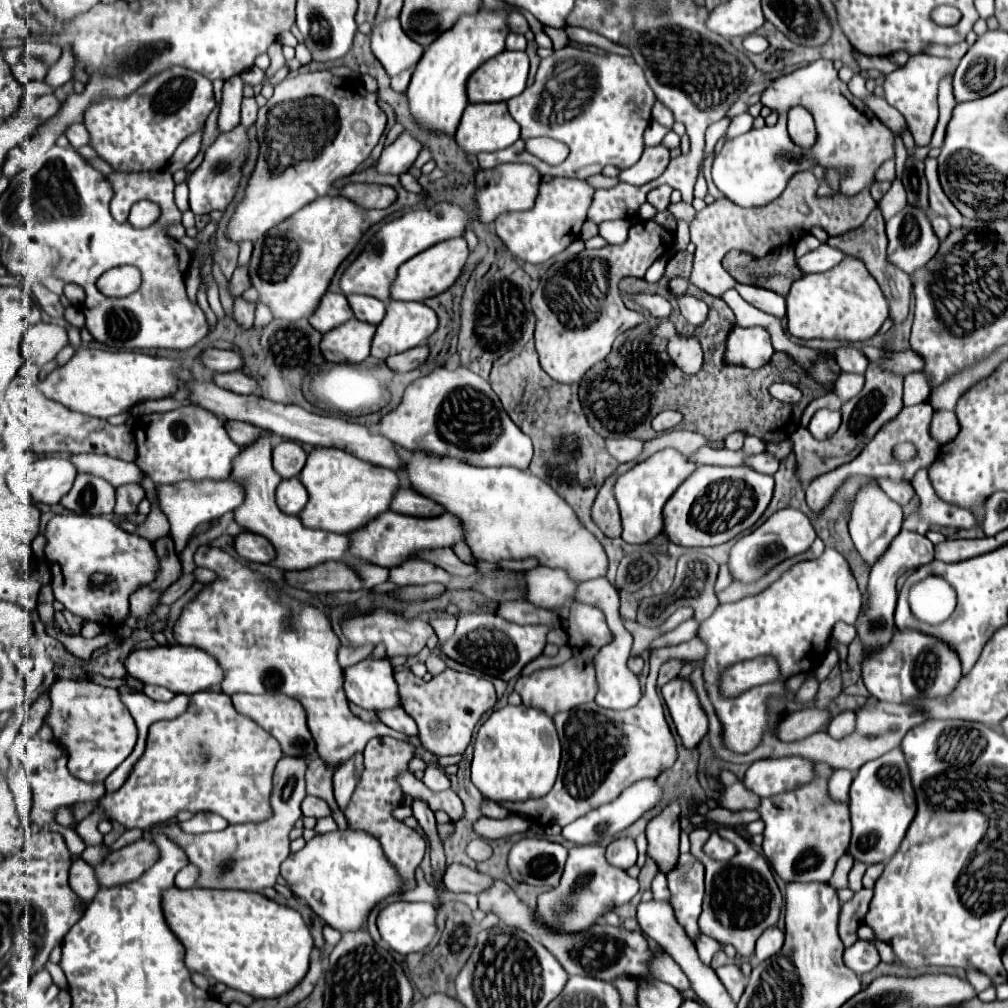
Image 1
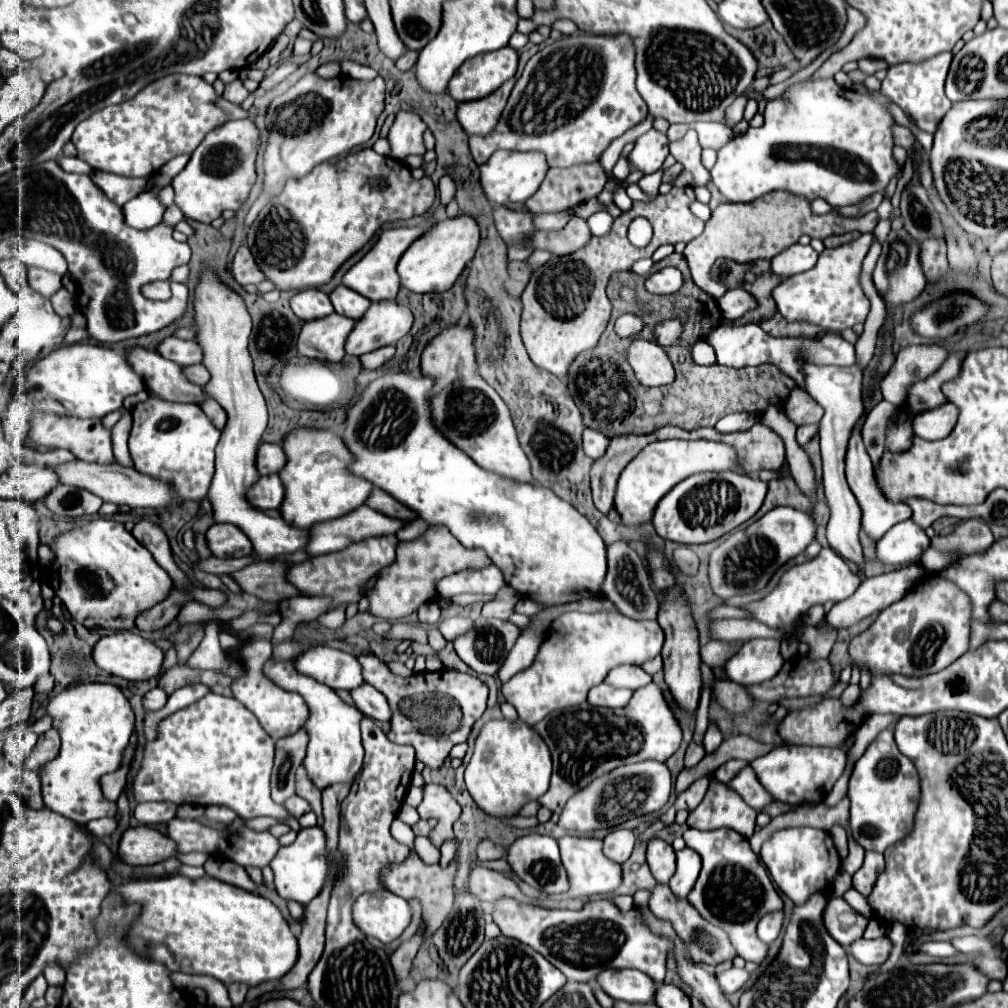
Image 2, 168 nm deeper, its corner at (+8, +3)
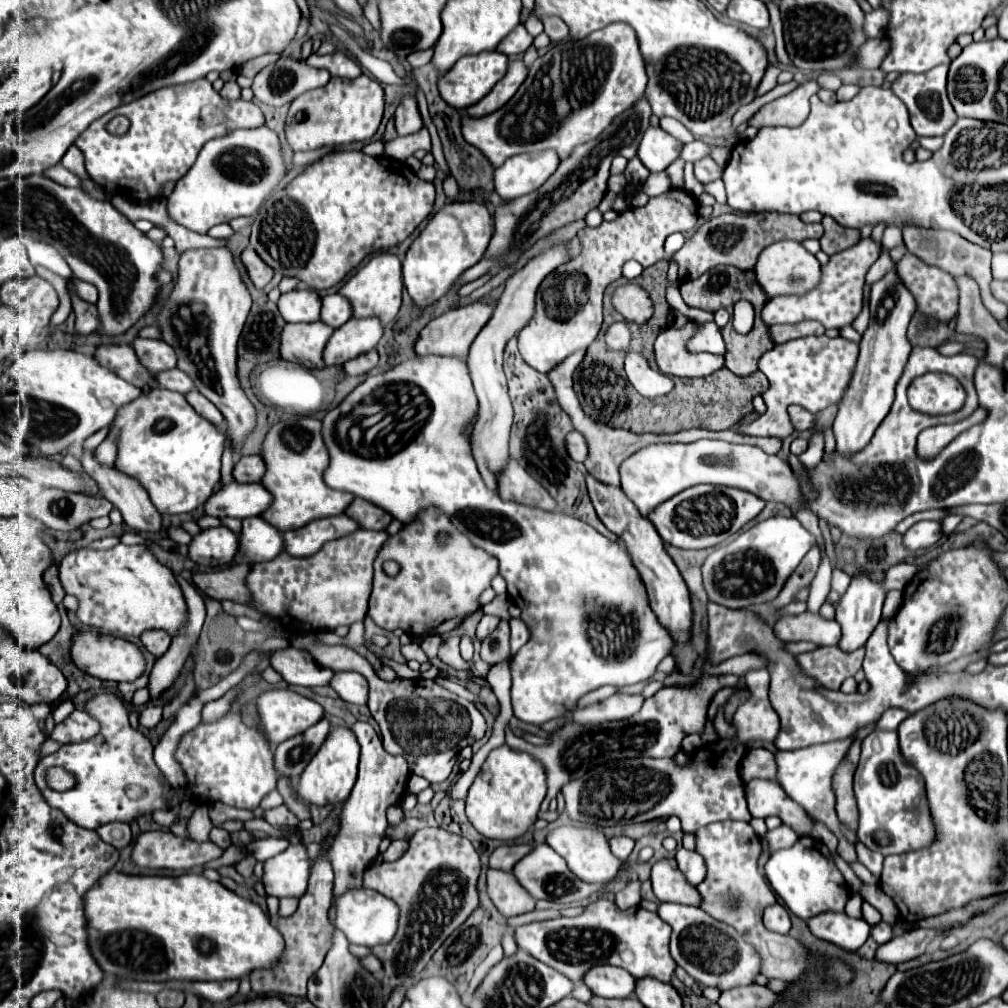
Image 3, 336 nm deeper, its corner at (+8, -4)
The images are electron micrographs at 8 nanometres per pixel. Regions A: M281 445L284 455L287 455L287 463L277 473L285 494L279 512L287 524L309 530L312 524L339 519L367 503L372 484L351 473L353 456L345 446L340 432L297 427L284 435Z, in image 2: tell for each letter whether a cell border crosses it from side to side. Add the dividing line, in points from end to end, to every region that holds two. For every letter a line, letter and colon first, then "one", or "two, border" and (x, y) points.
A: one

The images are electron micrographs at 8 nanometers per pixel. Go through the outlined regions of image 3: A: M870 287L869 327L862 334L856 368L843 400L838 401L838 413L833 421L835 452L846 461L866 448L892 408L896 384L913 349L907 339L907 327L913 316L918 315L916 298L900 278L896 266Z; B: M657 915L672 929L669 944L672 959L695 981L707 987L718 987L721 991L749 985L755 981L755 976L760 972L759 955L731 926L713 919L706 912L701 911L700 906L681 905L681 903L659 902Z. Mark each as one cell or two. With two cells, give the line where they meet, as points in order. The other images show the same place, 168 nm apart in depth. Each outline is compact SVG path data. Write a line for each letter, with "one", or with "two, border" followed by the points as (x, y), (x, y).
A: one
B: one

